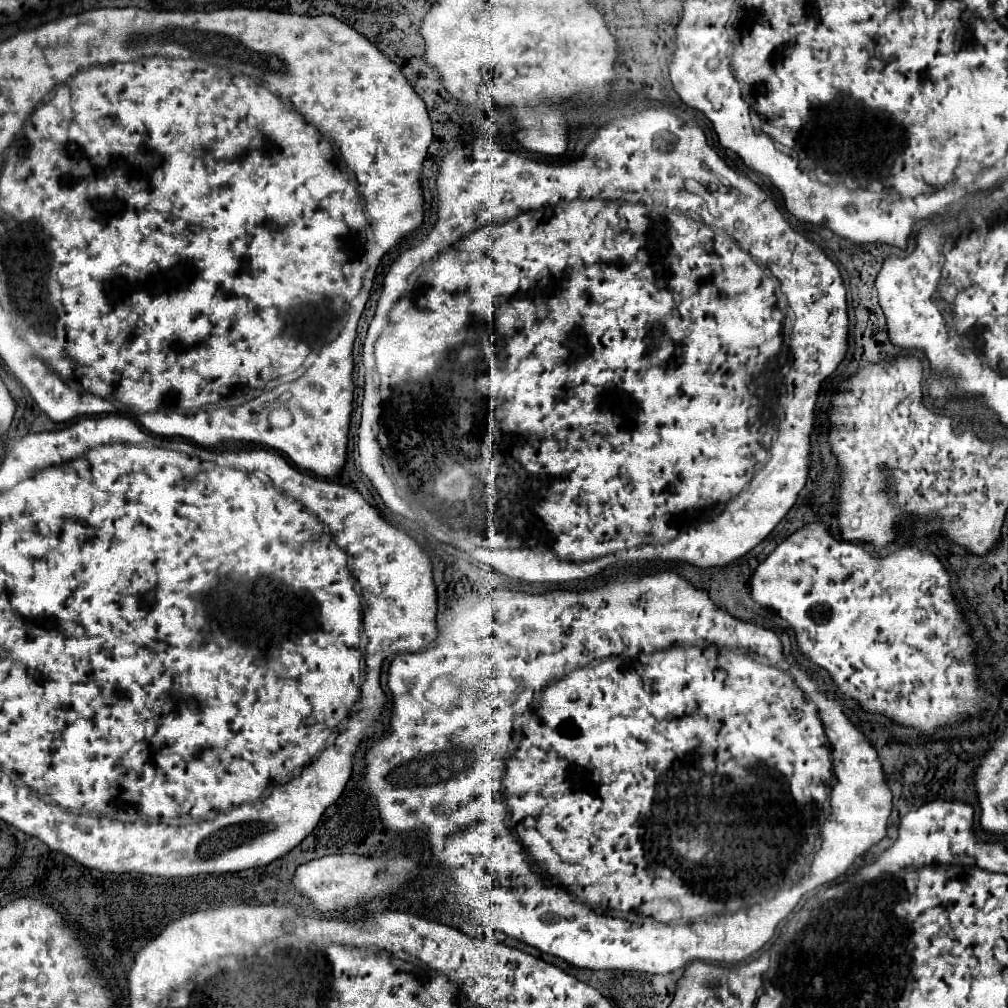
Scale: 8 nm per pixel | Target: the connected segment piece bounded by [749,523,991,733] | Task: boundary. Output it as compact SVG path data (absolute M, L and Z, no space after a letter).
M811 523L805 525L803 529L795 531L789 539L785 539L755 571L755 575L749 579L751 585L751 595L757 603L761 603L763 607L769 607L773 611L777 611L785 621L789 621L789 625L795 629L797 635L797 643L799 649L819 667L827 669L829 675L833 677L833 681L837 683L837 687L845 693L851 695L857 703L861 703L863 709L871 711L871 713L883 713L891 719L895 719L897 723L915 727L919 731L929 731L933 733L935 727L945 725L945 723L955 723L961 721L965 717L973 717L977 711L985 709L987 703L991 701L989 695L977 685L977 677L975 677L975 665L973 665L973 641L967 635L967 625L963 623L961 615L959 615L959 607L955 605L953 597L951 597L951 589L949 589L949 575L943 569L943 565L939 563L939 559L927 551L919 551L913 545L905 545L899 551L895 551L889 557L871 557L863 545L855 545L849 541L841 541L831 537L831 533L827 531L827 527L823 523Z

